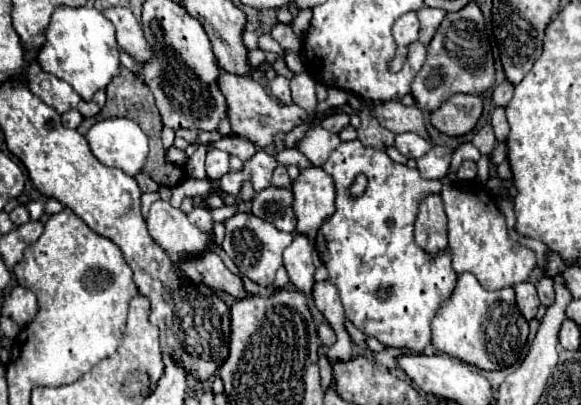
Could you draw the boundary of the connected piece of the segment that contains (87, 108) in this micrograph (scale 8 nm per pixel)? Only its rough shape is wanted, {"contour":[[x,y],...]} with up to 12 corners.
{"contour":[[96,100],[80,102],[78,110],[86,118],[100,112],[100,102]]}

